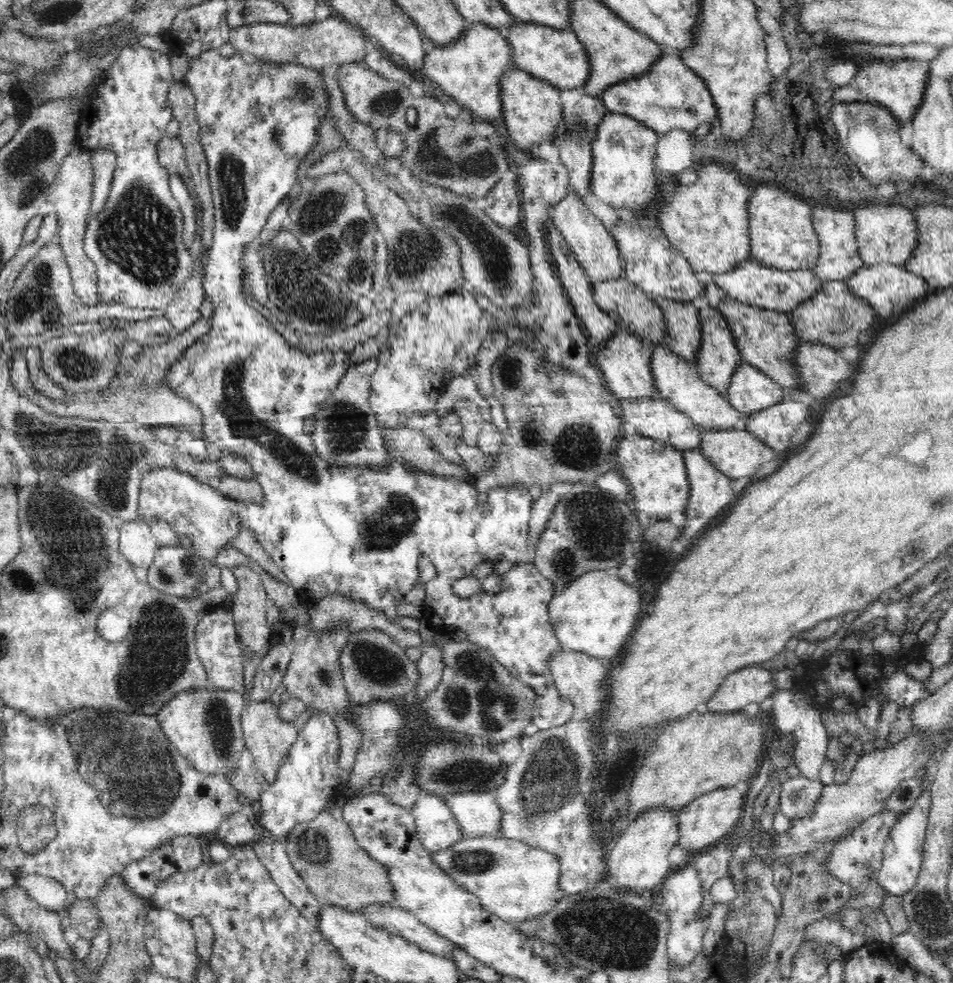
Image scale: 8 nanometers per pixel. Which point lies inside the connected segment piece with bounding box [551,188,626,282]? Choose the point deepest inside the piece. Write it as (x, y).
(593, 245)

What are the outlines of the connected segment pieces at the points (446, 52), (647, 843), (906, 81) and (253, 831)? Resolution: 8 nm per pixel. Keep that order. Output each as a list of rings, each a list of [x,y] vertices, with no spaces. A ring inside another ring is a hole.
[[[472,22],[472,25],[462,32],[462,36],[458,38],[457,42],[446,47],[436,45],[432,52],[426,53],[422,69],[424,74],[434,84],[438,84],[444,94],[451,97],[471,118],[477,120],[489,119],[491,121],[493,119],[501,120],[503,104],[502,95],[500,95],[500,78],[502,78],[504,72],[516,67],[514,61],[512,61],[512,52],[513,49],[503,32],[479,22]]]
[[[668,807],[646,809],[633,818],[626,830],[606,854],[609,881],[617,888],[654,888],[660,886],[673,871],[668,854],[678,844],[680,827],[678,811]]]
[[[904,58],[893,63],[892,66],[888,66],[888,63],[874,61],[869,66],[860,68],[858,76],[850,84],[836,87],[832,96],[832,104],[856,101],[879,104],[890,111],[901,126],[912,121],[920,104],[924,102],[926,84],[931,75],[930,62],[927,61]]]
[[[241,793],[238,801],[242,803],[242,810],[234,814],[230,812],[230,816],[216,830],[218,840],[229,847],[246,847],[256,839],[260,829],[258,819],[252,811],[251,801]]]

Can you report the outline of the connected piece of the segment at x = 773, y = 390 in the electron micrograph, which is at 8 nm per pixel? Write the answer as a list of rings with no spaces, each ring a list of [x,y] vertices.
[[[740,362],[724,396],[742,415],[770,408],[784,400],[782,387],[751,364]]]

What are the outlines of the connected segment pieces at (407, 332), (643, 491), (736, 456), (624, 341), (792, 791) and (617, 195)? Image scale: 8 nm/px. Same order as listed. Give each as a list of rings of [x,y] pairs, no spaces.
[[[470,288],[442,296],[427,294],[426,300],[414,312],[404,316],[397,325],[388,328],[387,344],[376,356],[377,368],[371,379],[369,396],[370,406],[381,428],[398,430],[404,428],[412,416],[430,412],[435,408],[436,400],[440,396],[438,385],[442,383],[448,369],[455,375],[462,375],[469,372],[470,366],[474,366],[484,336],[494,331],[498,324],[492,314],[487,314],[479,306],[478,295],[472,295]]]
[[[622,433],[613,449],[614,464],[634,495],[634,506],[637,512],[645,512],[654,521],[668,521],[672,512],[684,512],[690,498],[690,481],[682,451],[647,439],[646,436],[629,436]]]
[[[740,426],[732,430],[702,432],[698,450],[702,451],[716,469],[731,479],[744,478],[744,476],[752,478],[762,464],[776,460],[774,449]]]
[[[620,327],[600,350],[591,350],[592,360],[609,393],[618,399],[658,397],[652,369],[652,345],[646,344],[628,327]]]
[[[802,775],[792,777],[782,784],[780,794],[780,811],[791,820],[804,818],[816,810],[825,785],[821,780],[809,780]]]
[[[608,112],[591,139],[592,192],[614,210],[626,208],[638,214],[652,210],[652,204],[661,193],[659,172],[654,165],[658,143],[659,134],[635,118]]]

